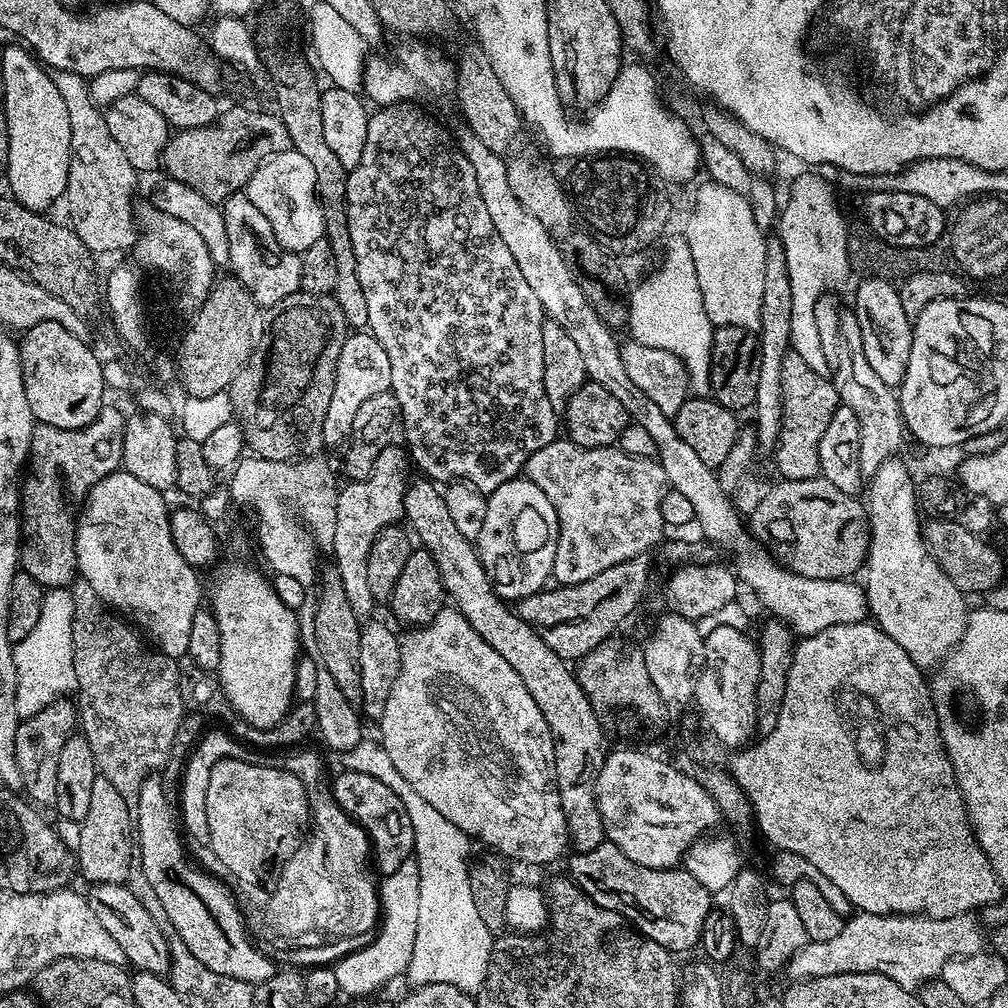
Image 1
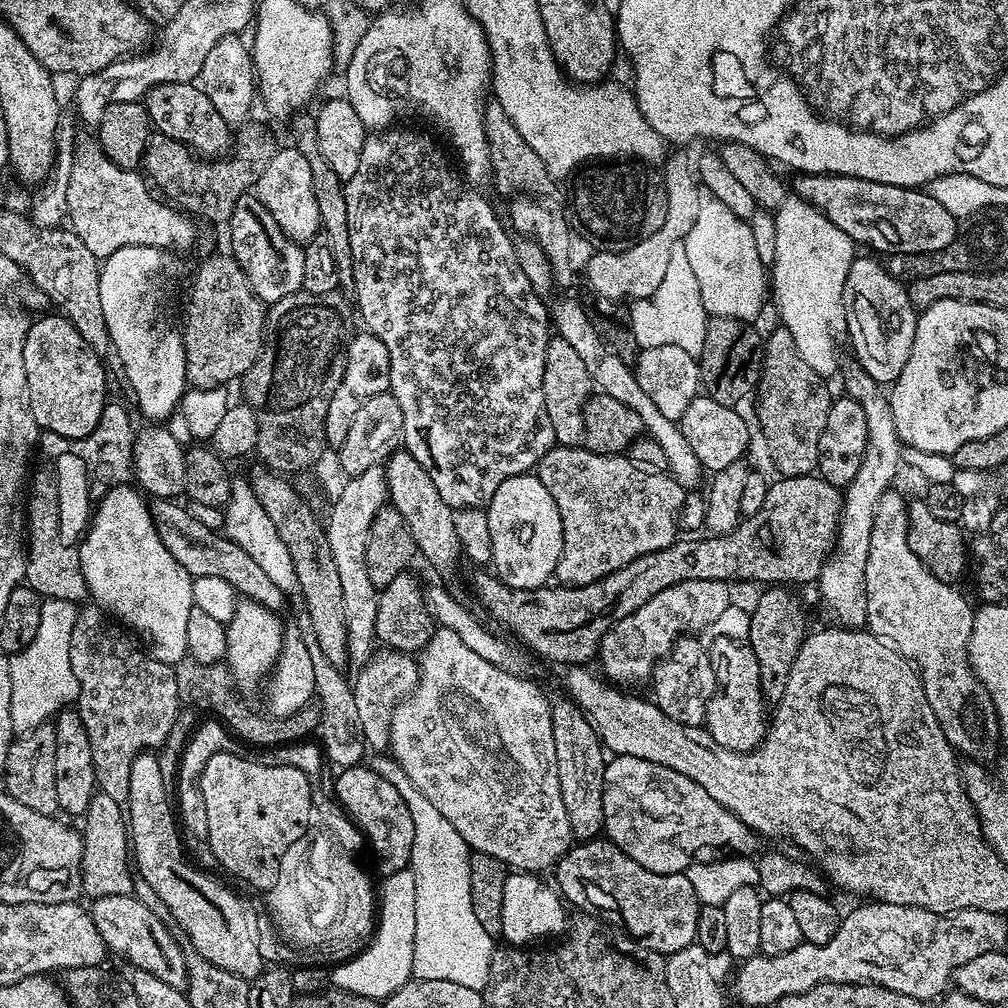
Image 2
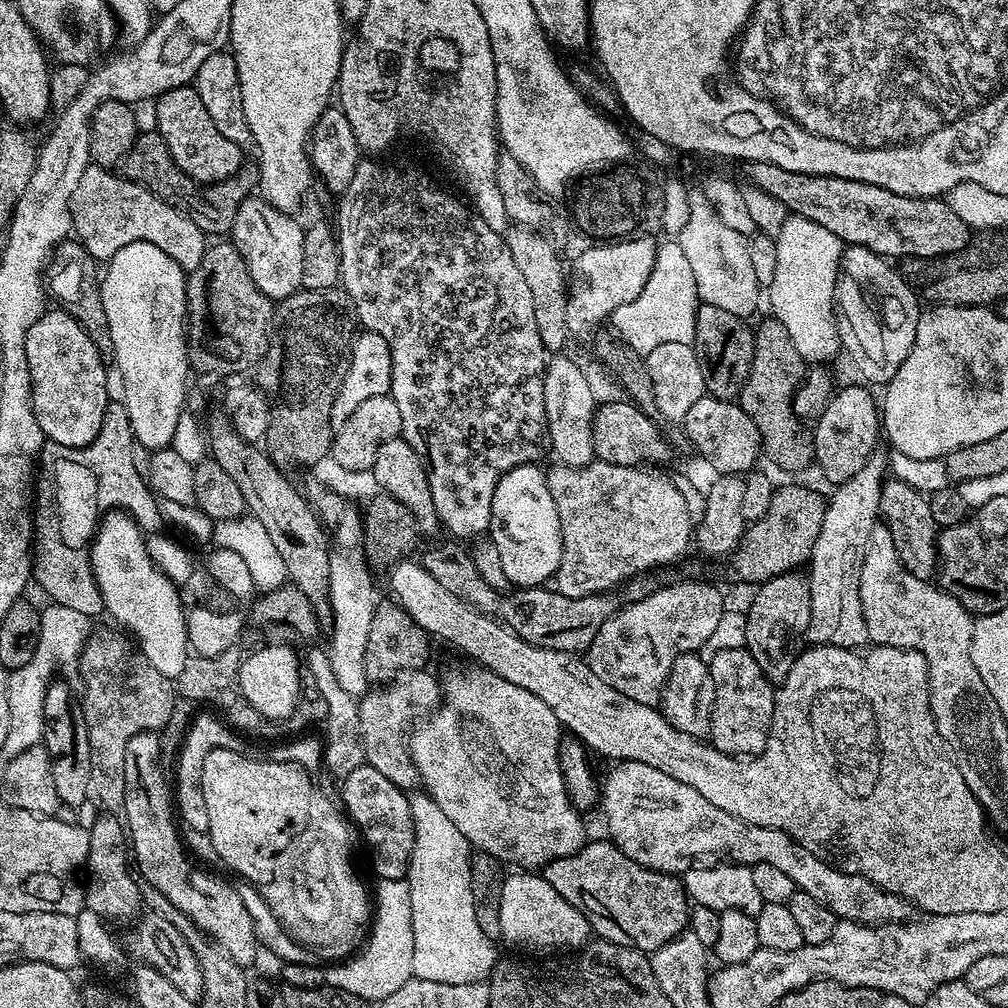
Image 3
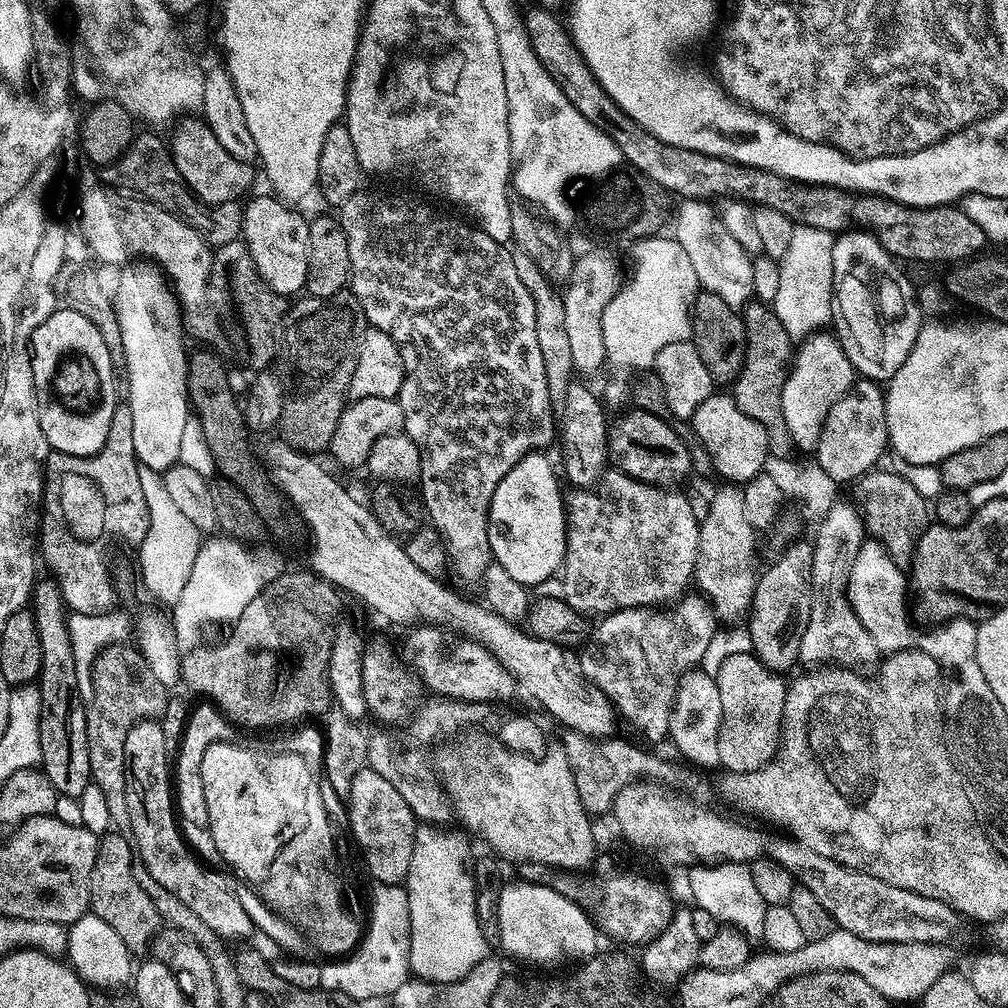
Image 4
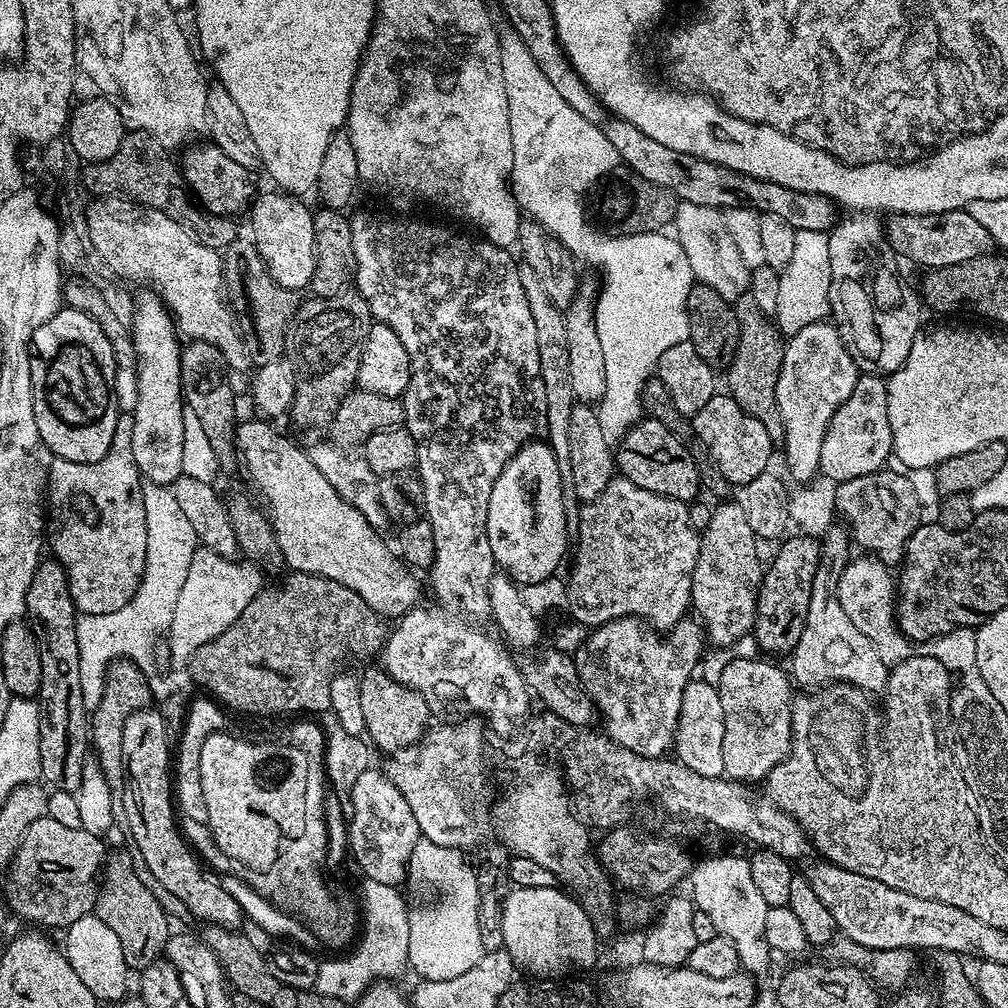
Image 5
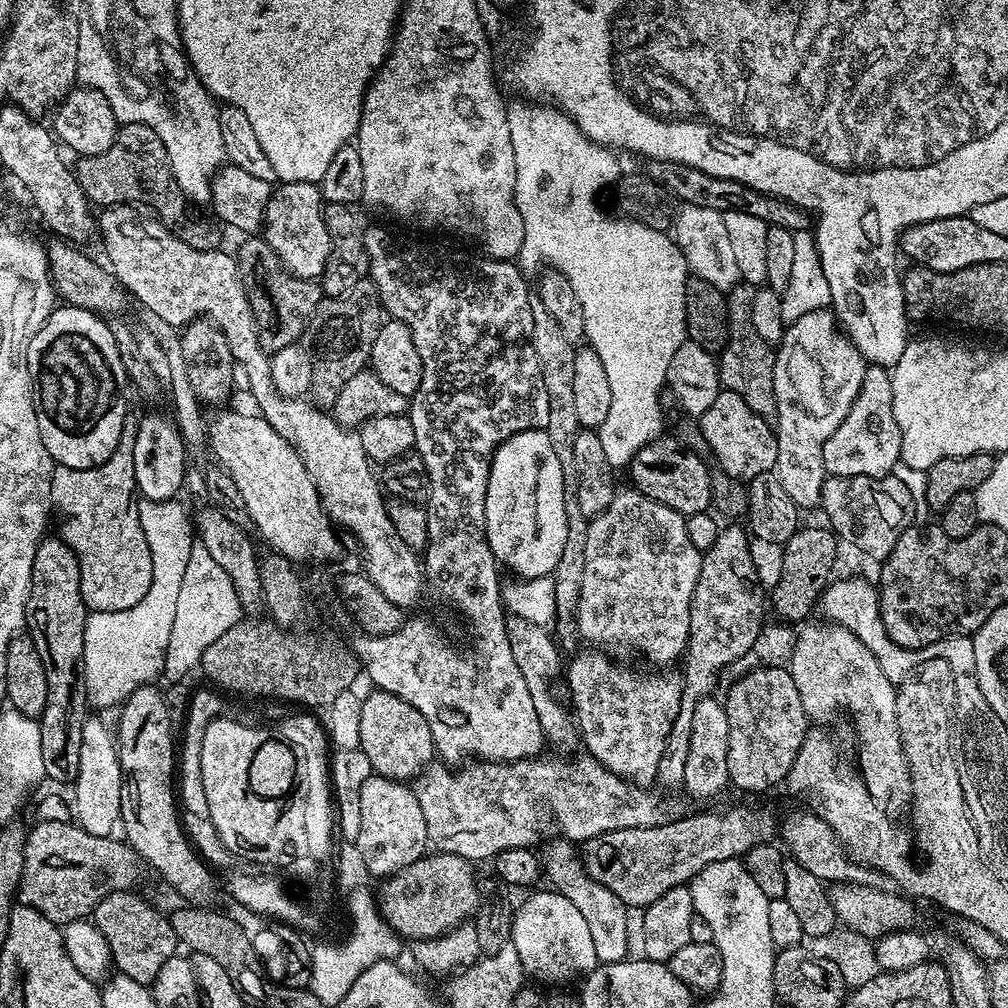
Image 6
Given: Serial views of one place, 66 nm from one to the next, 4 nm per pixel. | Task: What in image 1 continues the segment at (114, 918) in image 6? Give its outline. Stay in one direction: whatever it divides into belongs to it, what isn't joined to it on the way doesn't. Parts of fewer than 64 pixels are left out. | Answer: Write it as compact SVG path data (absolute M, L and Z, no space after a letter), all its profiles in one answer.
M97 775L90 797L90 810L79 825L80 849L74 860L80 863L80 872L93 884L123 884L130 874L130 858L134 854L134 808L129 797L118 794L114 784Z

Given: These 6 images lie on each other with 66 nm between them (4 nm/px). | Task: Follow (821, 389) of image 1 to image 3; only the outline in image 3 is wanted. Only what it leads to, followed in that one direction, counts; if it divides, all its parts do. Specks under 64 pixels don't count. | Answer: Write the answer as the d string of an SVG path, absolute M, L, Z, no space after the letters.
M775 318L767 319L755 325L754 362L738 403L742 410L746 410L746 414L750 414L754 426L758 426L763 455L769 456L778 467L796 472L807 464L811 465L814 460L812 432L804 429L805 421L792 405L796 391L804 380L806 361L802 354L798 354L786 326L782 326L782 322Z

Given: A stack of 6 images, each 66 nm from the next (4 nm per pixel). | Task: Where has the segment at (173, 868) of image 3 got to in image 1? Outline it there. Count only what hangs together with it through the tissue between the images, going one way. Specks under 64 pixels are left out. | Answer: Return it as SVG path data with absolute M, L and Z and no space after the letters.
M156 774L147 776L134 798L134 840L142 858L142 870L154 886L154 894L162 901L166 918L170 918L174 930L178 930L178 938L186 942L186 950L190 950L202 966L214 970L214 974L226 974L226 978L253 986L266 982L266 978L278 971L277 965L272 965L271 958L252 945L244 929L246 920L241 905L232 901L231 894L215 875L201 870L189 859L186 844L180 838L178 816L173 801L166 794L163 779Z

